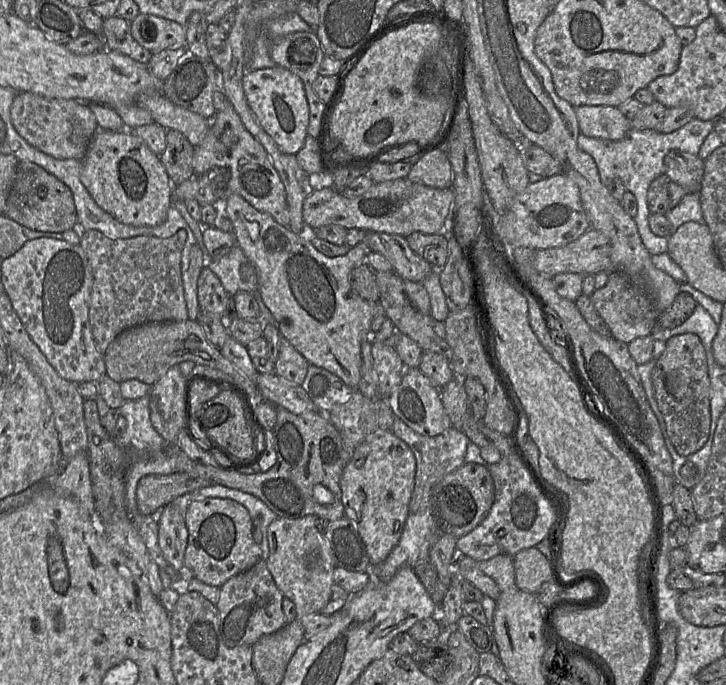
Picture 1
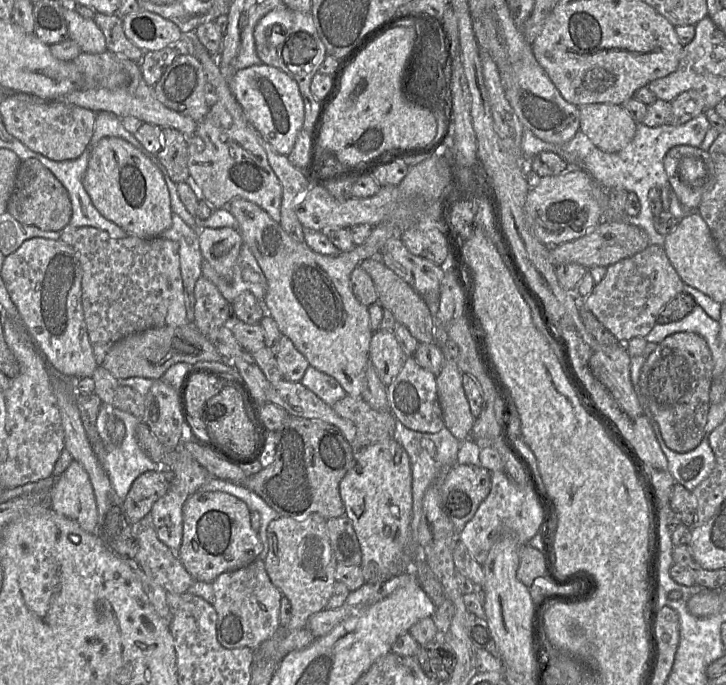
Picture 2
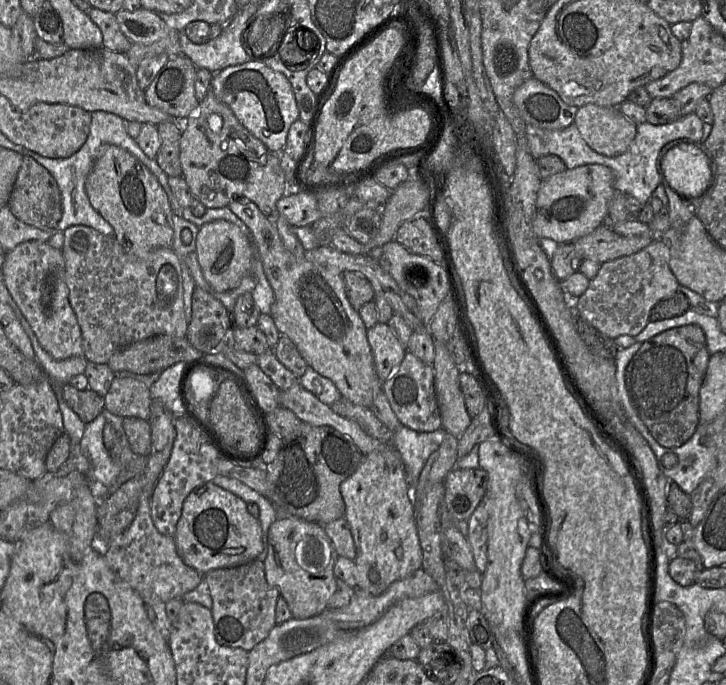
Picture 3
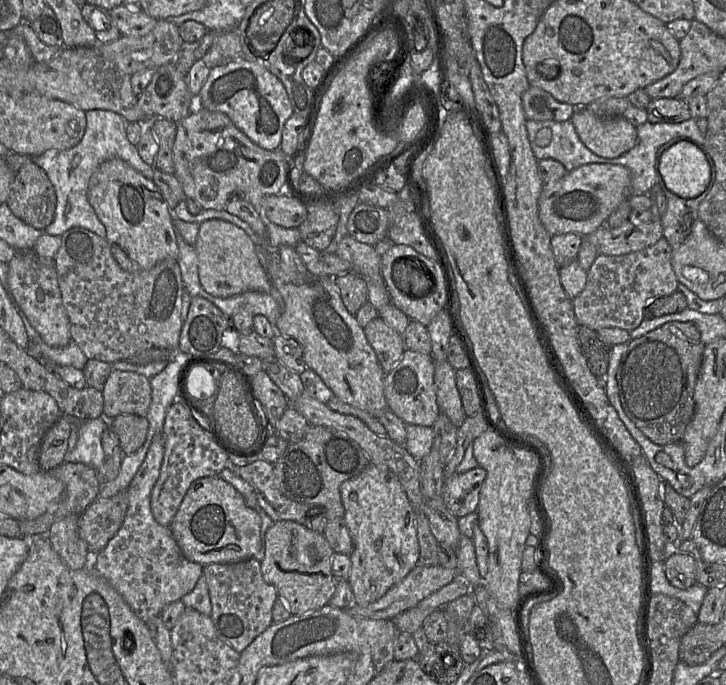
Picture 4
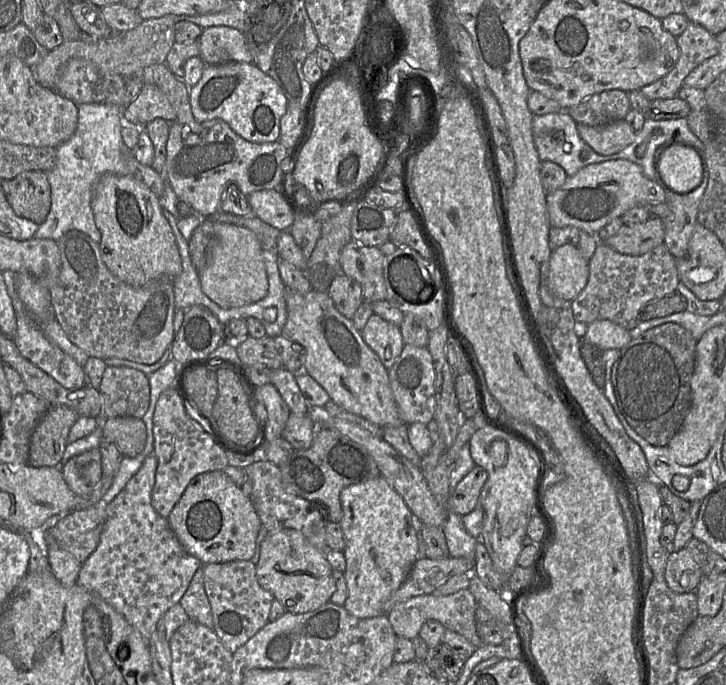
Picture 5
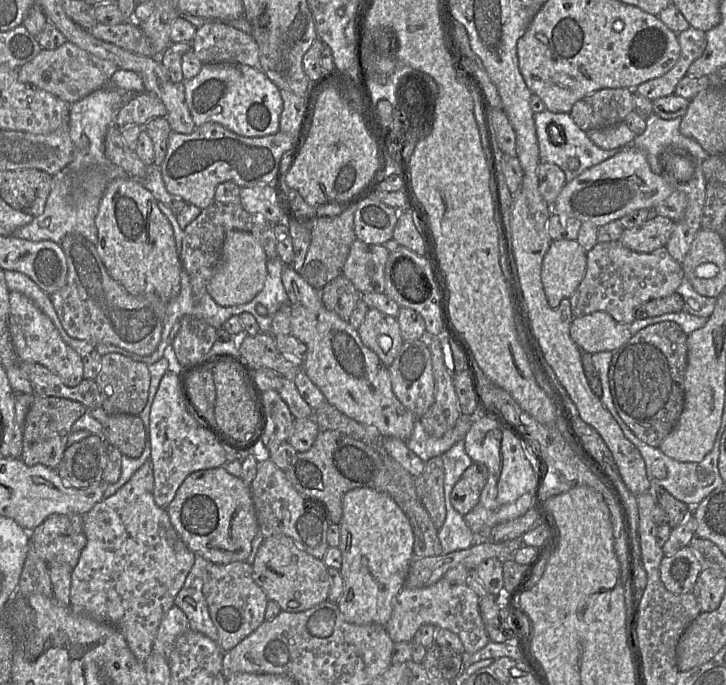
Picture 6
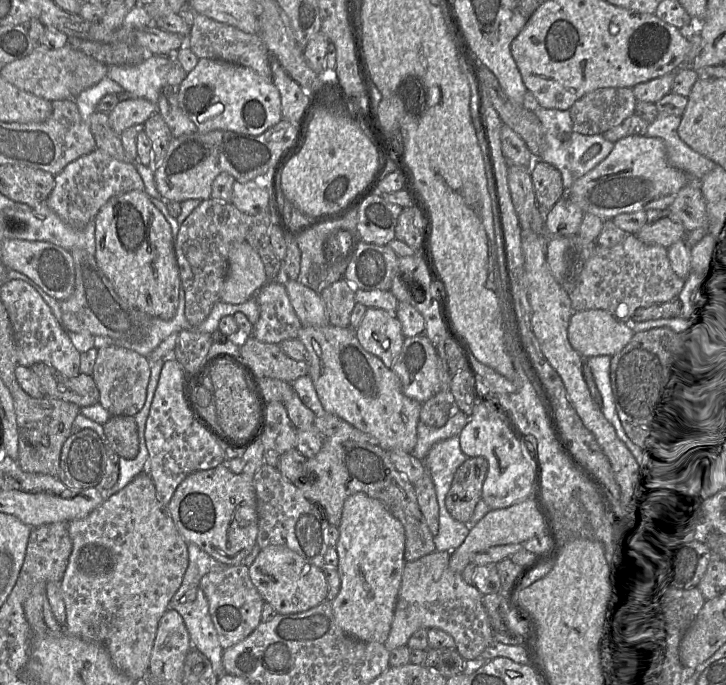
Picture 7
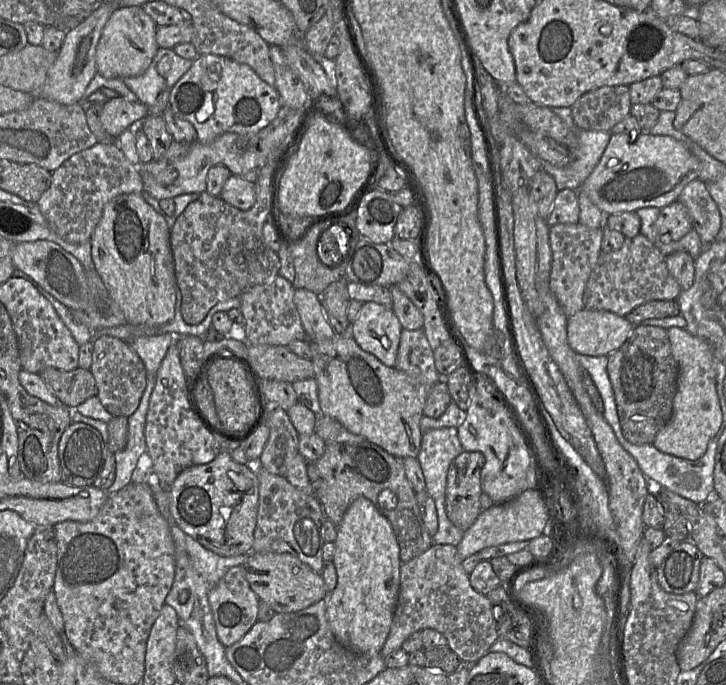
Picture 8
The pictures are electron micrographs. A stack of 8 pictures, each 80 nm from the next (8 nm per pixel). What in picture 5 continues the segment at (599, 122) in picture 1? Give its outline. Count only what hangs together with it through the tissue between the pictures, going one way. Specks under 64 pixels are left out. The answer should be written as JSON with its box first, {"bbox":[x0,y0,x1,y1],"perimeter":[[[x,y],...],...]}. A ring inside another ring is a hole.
{"bbox":[577,120,637,154],"perimeter":[[[625,120],[604,126],[577,124],[580,137],[598,154],[616,154],[634,142],[637,132]]]}

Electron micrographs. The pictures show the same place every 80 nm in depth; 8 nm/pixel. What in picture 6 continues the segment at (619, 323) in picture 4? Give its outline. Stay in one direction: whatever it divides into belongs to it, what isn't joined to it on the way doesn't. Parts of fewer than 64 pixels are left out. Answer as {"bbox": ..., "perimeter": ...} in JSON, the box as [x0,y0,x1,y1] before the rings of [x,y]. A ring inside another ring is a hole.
{"bbox":[569,241,683,325],"perimeter":[[[620,241],[598,242],[586,252],[586,257],[585,276],[569,298],[574,318],[601,311],[608,313],[617,322],[630,325],[635,320],[634,312],[638,306],[675,293],[683,280],[681,264],[672,258],[666,246],[649,253],[638,253],[624,247]]]}

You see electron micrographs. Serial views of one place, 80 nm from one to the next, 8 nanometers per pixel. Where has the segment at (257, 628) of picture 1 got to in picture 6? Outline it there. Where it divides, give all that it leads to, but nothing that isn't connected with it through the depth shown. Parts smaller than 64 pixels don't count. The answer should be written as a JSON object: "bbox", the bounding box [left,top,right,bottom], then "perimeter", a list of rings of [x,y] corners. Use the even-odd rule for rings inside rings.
{"bbox":[202,561,269,652],"perimeter":[[[246,561],[209,564],[204,573],[202,591],[218,632],[218,644],[224,652],[233,649],[265,621],[269,599],[254,581],[252,565]]]}

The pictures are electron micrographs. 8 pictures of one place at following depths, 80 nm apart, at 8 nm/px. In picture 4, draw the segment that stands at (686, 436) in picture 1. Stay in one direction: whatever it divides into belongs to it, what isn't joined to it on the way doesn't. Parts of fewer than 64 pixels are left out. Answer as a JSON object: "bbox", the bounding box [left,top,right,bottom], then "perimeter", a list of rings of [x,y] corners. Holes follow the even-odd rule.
{"bbox":[616,321,706,444],"perimeter":[[[671,321],[628,342],[628,349],[621,359],[616,375],[621,405],[627,417],[655,444],[681,442],[693,418],[694,389],[706,346],[700,341],[700,336],[700,331],[693,322]]]}

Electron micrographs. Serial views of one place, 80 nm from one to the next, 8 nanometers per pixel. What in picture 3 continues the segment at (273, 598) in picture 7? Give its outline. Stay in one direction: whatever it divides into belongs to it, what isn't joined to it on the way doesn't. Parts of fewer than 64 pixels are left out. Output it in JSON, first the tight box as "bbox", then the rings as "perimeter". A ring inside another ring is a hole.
{"bbox":[264,516,338,619],"perimeter":[[[280,516],[268,529],[268,552],[264,560],[265,577],[276,587],[287,602],[292,618],[307,619],[321,614],[328,608],[328,601],[336,590],[334,565],[338,554],[322,525],[293,516]]]}

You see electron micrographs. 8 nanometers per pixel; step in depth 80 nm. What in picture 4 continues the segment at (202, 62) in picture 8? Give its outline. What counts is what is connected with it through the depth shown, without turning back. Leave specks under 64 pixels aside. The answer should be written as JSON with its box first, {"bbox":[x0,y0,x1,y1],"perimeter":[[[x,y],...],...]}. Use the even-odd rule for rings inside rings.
{"bbox":[195,60,294,150],"perimeter":[[[233,60],[210,69],[207,80],[195,97],[203,108],[226,114],[250,140],[266,150],[279,149],[285,122],[294,114],[283,83],[265,67],[249,60]]]}

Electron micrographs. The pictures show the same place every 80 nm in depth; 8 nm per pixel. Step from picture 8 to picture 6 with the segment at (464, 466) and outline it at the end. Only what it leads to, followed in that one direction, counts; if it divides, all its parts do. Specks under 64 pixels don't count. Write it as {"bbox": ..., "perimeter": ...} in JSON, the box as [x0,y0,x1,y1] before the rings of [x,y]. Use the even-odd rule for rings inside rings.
{"bbox":[450,462,487,516],"perimeter":[[[473,462],[453,487],[450,495],[451,504],[462,516],[468,514],[479,503],[487,478],[487,467],[482,463]]]}

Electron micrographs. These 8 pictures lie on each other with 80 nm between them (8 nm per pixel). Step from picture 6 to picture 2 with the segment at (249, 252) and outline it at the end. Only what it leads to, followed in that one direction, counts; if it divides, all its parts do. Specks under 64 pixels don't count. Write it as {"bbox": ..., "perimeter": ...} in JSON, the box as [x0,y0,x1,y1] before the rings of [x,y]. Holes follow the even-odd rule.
{"bbox":[198,227,243,281],"perimeter":[[[231,227],[203,228],[198,238],[204,261],[225,281],[231,281],[243,245],[239,231]]]}

